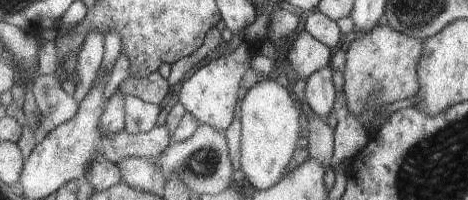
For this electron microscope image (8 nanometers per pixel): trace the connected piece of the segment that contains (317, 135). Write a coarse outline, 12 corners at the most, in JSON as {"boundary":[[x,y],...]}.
{"boundary":[[305,108],[308,157],[329,168],[334,136]]}

